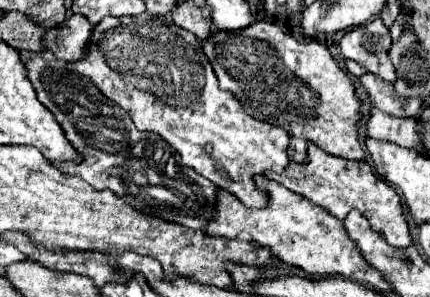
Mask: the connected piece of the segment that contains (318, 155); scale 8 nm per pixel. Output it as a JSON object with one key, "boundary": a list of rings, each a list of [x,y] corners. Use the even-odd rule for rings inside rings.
{"boundary":[[[310,143],[310,163],[300,165],[292,161],[284,173],[270,173],[270,179],[280,183],[282,187],[310,199],[312,203],[324,207],[330,215],[344,219],[352,209],[358,209],[370,223],[374,231],[378,231],[392,247],[404,249],[412,245],[412,235],[402,211],[402,203],[398,193],[384,183],[366,161],[346,161],[340,157],[332,157]]]}

